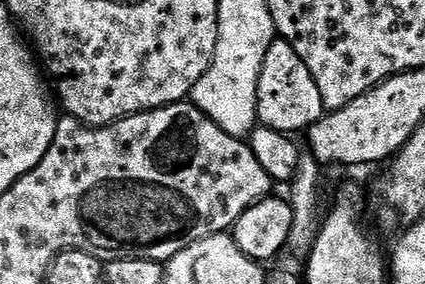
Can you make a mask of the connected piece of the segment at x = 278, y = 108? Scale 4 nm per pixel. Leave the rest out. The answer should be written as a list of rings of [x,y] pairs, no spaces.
[[[276,39],[265,55],[265,63],[261,67],[261,79],[257,83],[257,121],[259,125],[269,127],[278,133],[288,135],[302,134],[316,125],[325,115],[321,91],[317,91],[317,83],[313,83],[313,75],[309,75],[309,67],[301,63],[301,55],[293,51],[289,42]]]

